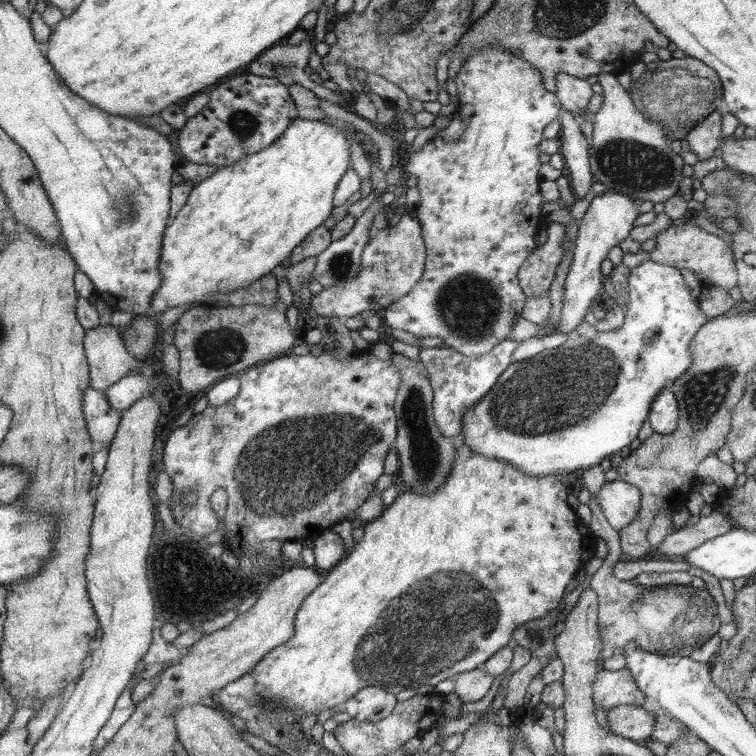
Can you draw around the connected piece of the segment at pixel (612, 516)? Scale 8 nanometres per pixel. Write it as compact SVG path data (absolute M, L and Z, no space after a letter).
M607 480L596 493L596 500L610 526L620 532L638 516L641 492L623 480Z

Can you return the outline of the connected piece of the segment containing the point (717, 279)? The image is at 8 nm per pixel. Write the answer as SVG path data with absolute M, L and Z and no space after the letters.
M677 222L657 234L655 240L656 247L653 252L650 252L650 261L679 269L688 268L696 277L704 275L708 279L708 288L720 287L722 291L729 292L737 286L736 260L730 244L727 244L724 239L704 231L698 225Z

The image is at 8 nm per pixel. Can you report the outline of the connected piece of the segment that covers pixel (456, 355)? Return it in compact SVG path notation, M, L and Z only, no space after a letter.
M512 339L504 340L490 352L480 356L467 356L444 346L424 348L419 351L420 365L426 369L433 389L433 415L443 435L453 438L461 434L463 416L471 406L478 404L495 388L504 370L513 362L519 343Z

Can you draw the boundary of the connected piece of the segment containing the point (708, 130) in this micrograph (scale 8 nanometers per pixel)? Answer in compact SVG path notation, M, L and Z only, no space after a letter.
M716 110L710 117L705 118L694 130L688 133L685 138L688 141L690 150L694 152L700 160L710 158L712 155L718 155L718 144L722 139L721 124L722 110Z

